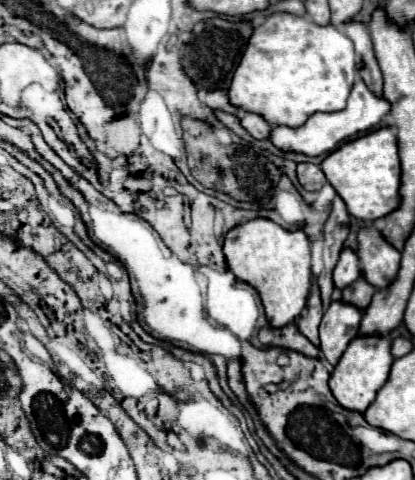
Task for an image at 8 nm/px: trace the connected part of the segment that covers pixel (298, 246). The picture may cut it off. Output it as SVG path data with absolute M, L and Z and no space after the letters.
M264 217L250 219L228 231L224 241L224 255L230 271L240 281L256 287L272 327L284 327L302 313L306 307L312 277L310 239L302 229L290 231Z

